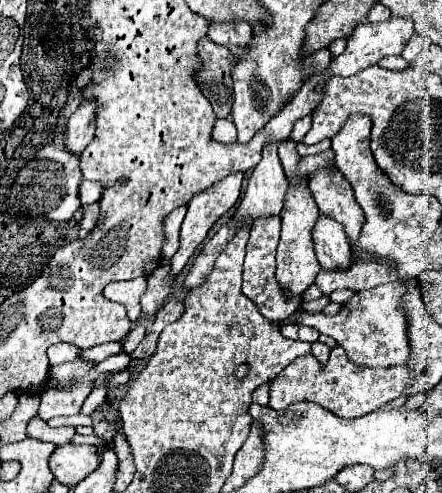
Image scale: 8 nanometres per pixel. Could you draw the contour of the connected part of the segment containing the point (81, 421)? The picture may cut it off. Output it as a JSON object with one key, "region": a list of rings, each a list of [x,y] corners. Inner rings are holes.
{"region":[[[77,414],[77,416],[69,416],[69,418],[51,418],[47,420],[49,426],[92,426],[91,416],[83,416],[83,414]]]}

